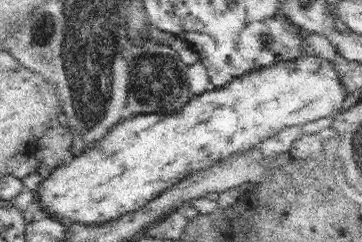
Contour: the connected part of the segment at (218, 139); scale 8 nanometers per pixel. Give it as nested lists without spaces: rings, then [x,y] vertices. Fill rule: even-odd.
[[[316,55],[304,57],[296,63],[274,65],[256,70],[242,79],[236,79],[222,88],[211,88],[206,95],[190,101],[182,115],[138,114],[136,117],[120,118],[108,133],[91,141],[82,153],[51,168],[52,174],[44,177],[37,185],[34,198],[42,215],[65,225],[104,225],[120,219],[124,213],[134,212],[146,205],[167,187],[174,185],[186,175],[210,165],[218,158],[225,158],[232,152],[256,147],[260,140],[278,133],[285,125],[304,125],[310,121],[338,111],[346,95],[343,94],[330,64]]]

